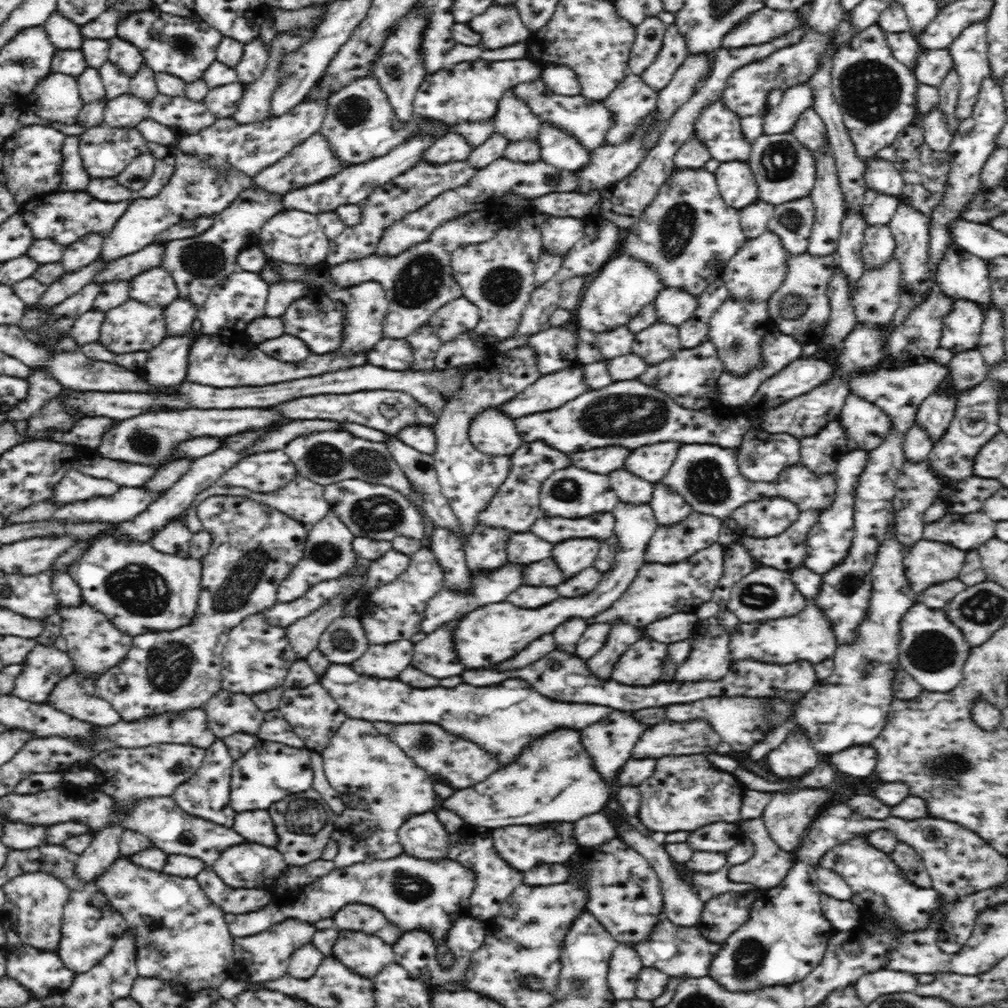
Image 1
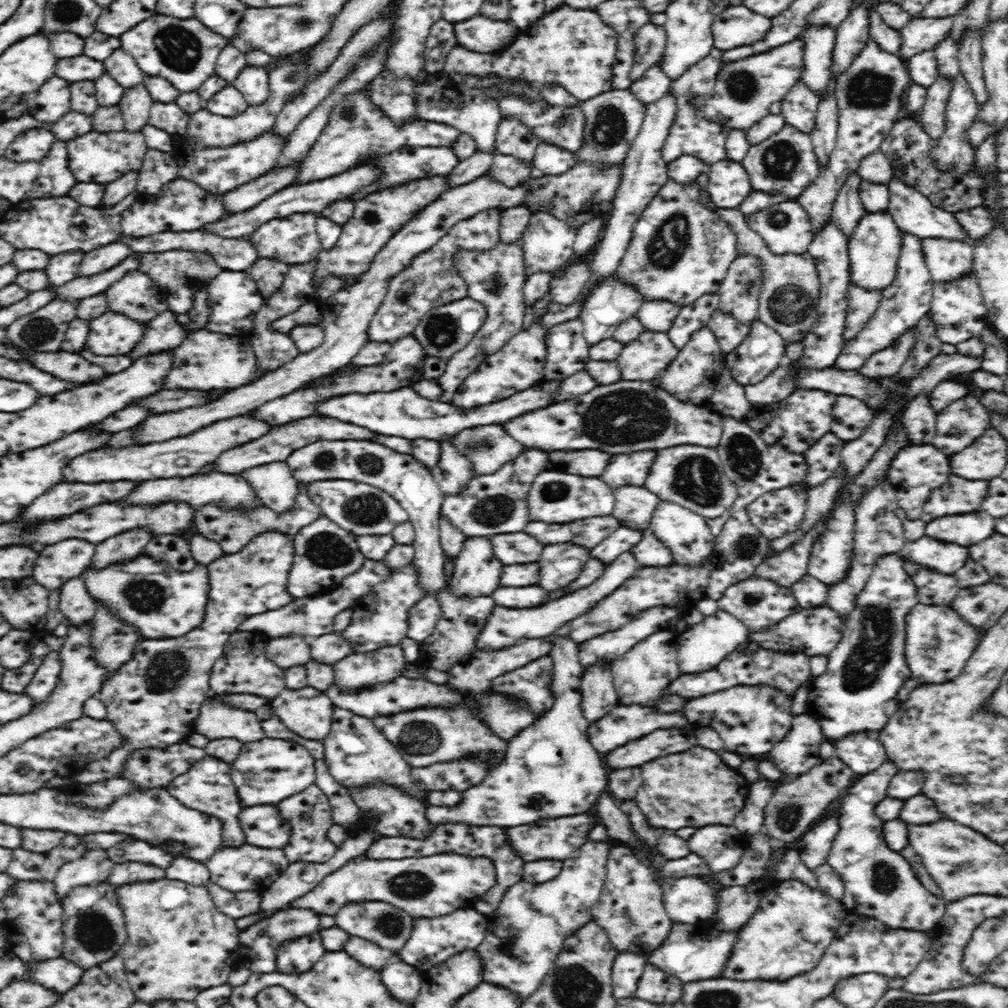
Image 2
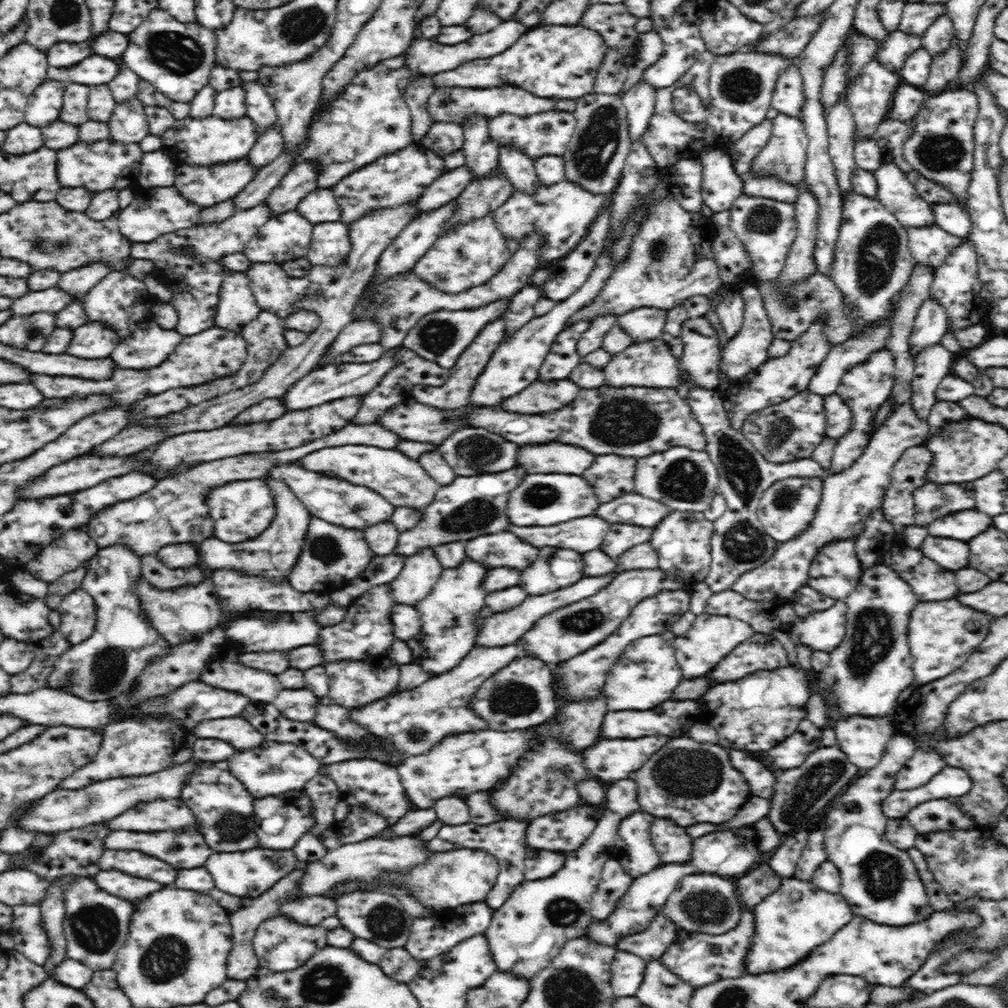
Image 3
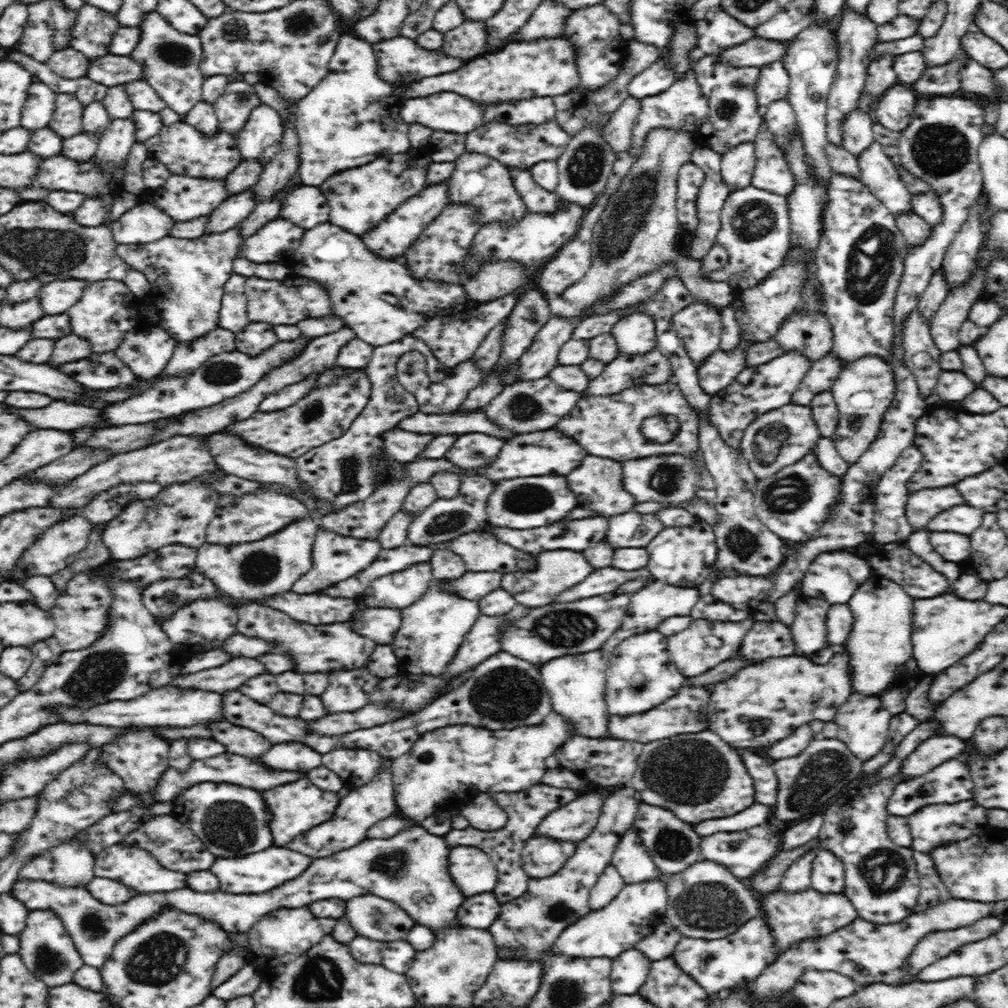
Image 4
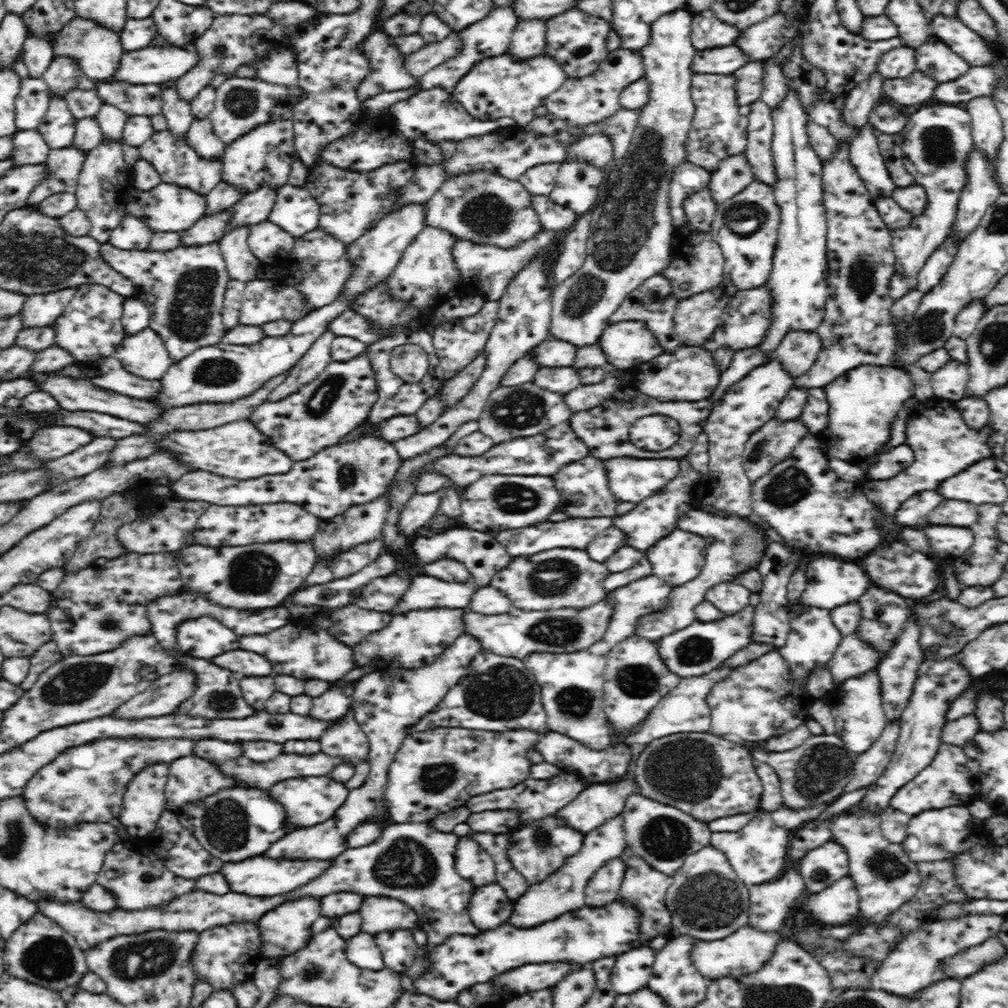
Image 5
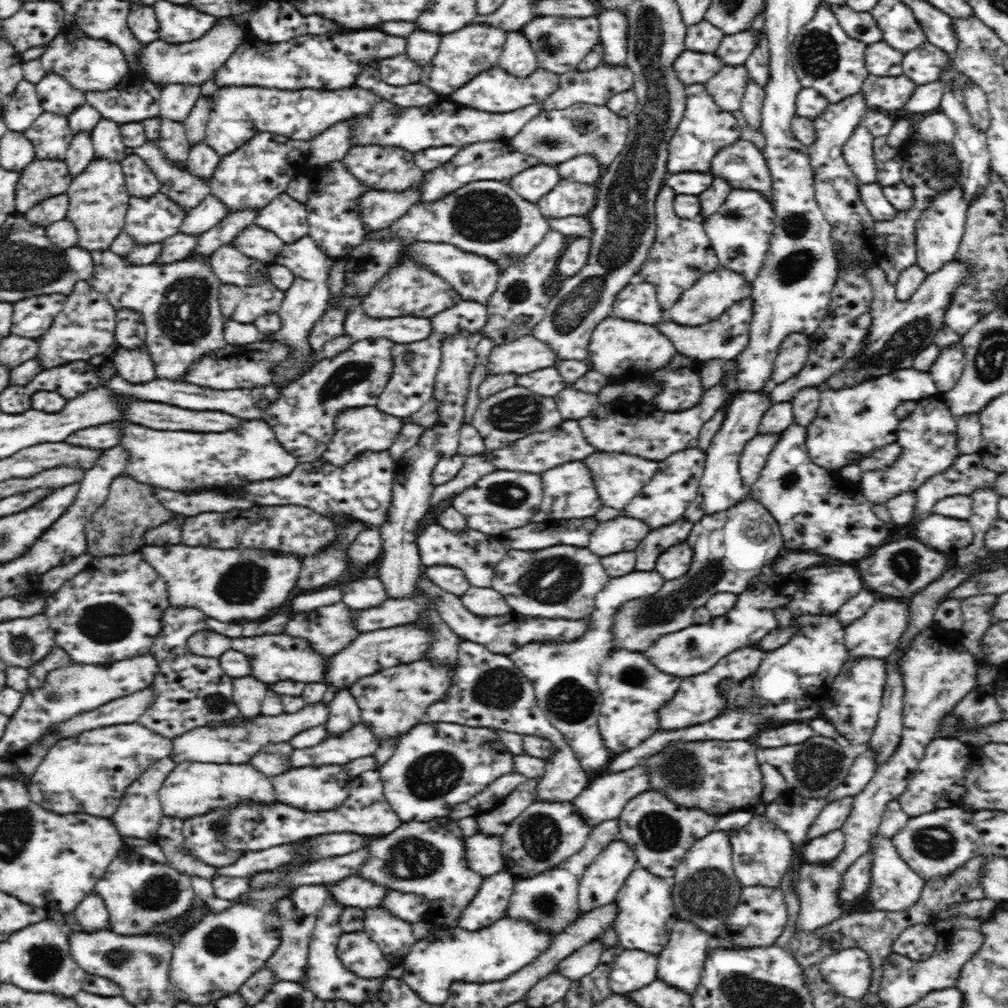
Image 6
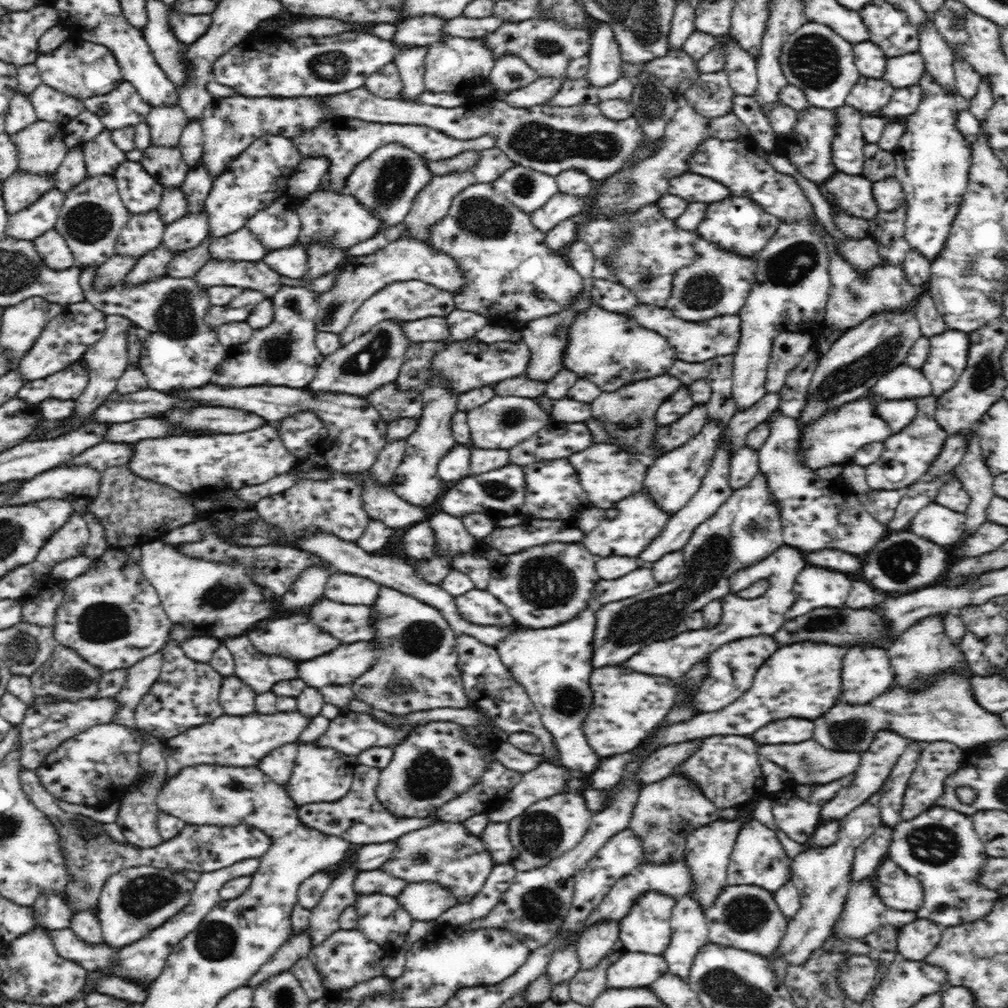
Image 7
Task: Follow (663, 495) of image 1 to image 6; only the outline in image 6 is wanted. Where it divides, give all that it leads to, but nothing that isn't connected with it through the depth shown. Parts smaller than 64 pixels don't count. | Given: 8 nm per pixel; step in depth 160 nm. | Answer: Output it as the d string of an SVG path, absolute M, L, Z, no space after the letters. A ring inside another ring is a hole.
M687 541L674 544L661 552L656 562L655 570L658 571L666 581L674 581L681 577L690 568L694 550Z

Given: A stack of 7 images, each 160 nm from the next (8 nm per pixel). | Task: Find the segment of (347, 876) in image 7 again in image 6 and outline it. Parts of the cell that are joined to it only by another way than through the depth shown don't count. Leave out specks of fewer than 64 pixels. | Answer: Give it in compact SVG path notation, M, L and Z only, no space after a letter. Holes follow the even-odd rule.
M327 896L320 912L317 912L316 928L312 933L309 946L308 966L306 966L306 974L304 974L304 980L300 982L300 985L312 992L316 999L334 1000L334 998L340 998L340 1000L350 1000L350 1004L370 1002L372 996L380 996L383 985L382 977L360 978L350 970L346 970L336 956L336 944L338 944L338 938L342 934L339 923L342 910L344 910L342 904L336 904L332 896Z

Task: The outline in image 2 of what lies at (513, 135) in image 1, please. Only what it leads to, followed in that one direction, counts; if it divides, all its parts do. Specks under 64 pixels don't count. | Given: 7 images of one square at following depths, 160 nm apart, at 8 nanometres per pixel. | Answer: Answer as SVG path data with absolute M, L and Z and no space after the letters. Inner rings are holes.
M506 116L500 121L495 153L515 156L522 162L531 162L539 144L539 138L532 134L531 128L522 124L517 118Z

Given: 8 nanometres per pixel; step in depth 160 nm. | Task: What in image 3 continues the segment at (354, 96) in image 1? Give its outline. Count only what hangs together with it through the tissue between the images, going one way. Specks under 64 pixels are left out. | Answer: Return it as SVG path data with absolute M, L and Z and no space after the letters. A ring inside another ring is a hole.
M433 122L418 144L432 149L438 156L445 157L450 152L463 148L464 141L461 125L452 122ZM300 160L272 190L265 200L274 216L295 210L299 201L317 186L319 164Z

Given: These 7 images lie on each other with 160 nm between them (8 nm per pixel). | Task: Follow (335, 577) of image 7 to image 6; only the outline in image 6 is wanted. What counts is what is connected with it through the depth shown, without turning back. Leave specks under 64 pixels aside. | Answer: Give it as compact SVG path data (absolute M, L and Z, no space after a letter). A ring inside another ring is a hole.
M363 576L362 578L348 582L344 586L342 600L346 606L369 609L370 606L380 606L382 602L388 599L384 588L382 588L382 581L377 576L371 578Z

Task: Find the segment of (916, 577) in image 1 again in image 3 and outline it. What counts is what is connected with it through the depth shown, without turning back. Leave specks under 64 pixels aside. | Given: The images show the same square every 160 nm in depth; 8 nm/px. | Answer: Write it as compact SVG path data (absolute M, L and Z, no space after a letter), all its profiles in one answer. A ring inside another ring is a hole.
M928 536L922 544L922 552L944 566L946 570L960 570L968 566L968 544L952 538L932 538Z

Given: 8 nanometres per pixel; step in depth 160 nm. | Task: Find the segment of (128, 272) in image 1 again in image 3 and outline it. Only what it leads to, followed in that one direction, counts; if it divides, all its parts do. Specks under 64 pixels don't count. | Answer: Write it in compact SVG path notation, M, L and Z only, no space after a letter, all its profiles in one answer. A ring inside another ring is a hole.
M53 287L44 291L30 291L20 298L15 298L11 310L14 317L32 315L38 312L55 314L64 310L74 301L75 298L71 294L66 294L57 287Z

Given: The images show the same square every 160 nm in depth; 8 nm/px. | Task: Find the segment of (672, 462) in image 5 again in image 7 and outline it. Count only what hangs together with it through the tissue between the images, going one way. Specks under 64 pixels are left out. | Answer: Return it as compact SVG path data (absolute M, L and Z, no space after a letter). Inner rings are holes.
M592 444L590 448L568 456L568 462L576 468L580 484L590 498L590 504L598 508L610 508L620 498L628 494L634 495L635 492L642 490L649 467L649 463L633 458L631 454L618 450L612 444Z

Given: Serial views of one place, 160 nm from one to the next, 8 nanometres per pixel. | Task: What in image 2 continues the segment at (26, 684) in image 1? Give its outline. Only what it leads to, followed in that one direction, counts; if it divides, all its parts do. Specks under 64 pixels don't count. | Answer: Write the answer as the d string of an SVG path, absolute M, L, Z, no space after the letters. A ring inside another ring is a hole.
M50 652L44 656L44 662L36 670L30 682L30 686L24 690L26 696L30 696L34 702L44 702L58 684L61 673L59 652Z

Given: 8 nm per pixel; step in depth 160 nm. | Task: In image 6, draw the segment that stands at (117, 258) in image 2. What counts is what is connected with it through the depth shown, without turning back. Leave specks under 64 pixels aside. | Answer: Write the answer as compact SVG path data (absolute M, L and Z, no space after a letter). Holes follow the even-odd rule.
M48 294L17 301L14 303L10 334L24 338L41 337L63 310L66 300L67 296L63 294Z

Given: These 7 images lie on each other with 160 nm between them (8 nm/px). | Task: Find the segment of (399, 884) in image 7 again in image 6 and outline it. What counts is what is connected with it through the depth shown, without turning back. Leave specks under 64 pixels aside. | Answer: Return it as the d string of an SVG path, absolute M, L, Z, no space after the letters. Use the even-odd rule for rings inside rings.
M350 875L350 878L346 877L346 880L334 883L327 889L329 894L336 896L336 902L358 908L370 908L380 904L390 891L384 885L364 880L360 875Z

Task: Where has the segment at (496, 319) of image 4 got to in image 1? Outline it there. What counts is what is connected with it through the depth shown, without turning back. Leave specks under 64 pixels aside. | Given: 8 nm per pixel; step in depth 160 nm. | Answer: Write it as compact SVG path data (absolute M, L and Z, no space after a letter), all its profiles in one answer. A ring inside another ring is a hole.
M462 296L442 306L427 324L435 330L437 337L444 343L460 336L463 332L472 330L480 322L480 318L478 306Z

